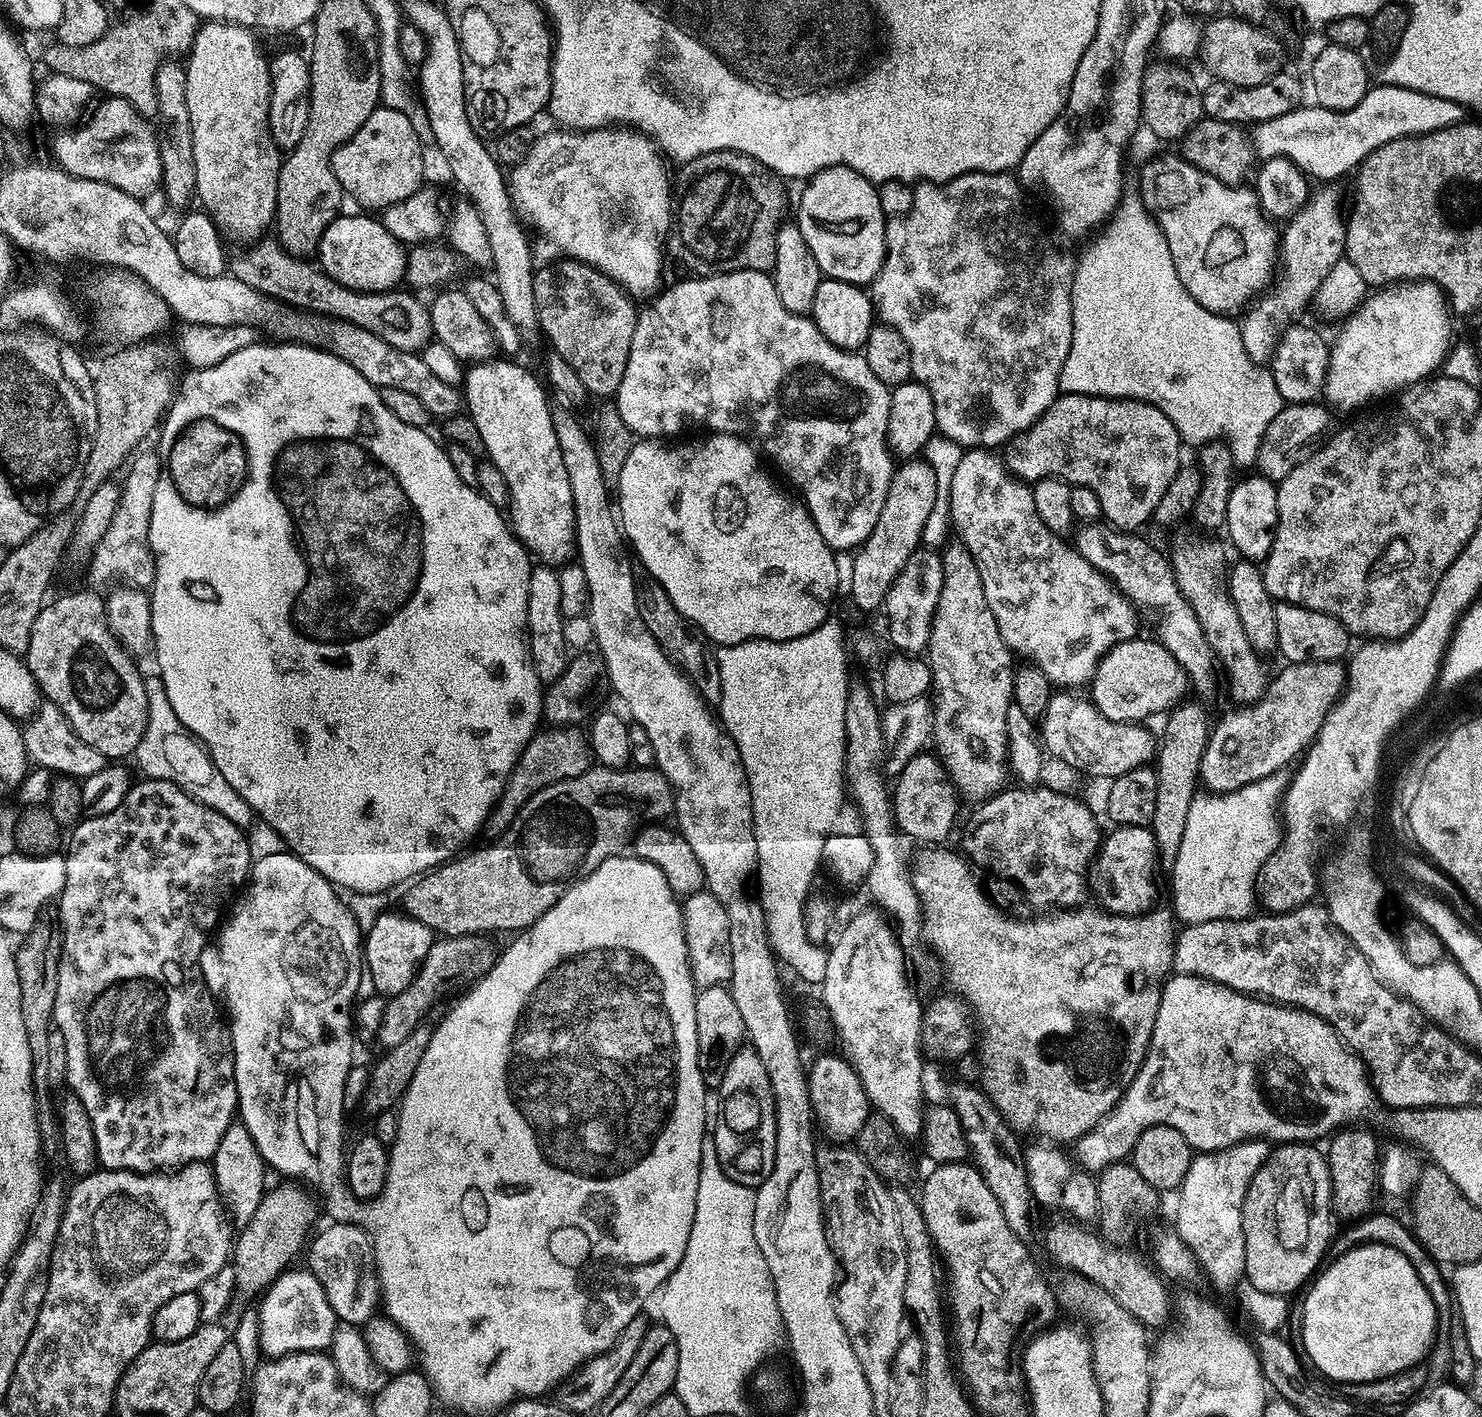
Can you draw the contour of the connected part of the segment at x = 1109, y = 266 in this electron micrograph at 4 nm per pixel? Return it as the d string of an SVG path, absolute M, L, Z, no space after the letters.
M1125 191L1119 207L1103 232L1104 234L1089 248L1088 253L1078 260L1072 274L1072 341L1070 354L1066 354L1066 362L1062 366L1060 375L1061 393L1107 396L1114 400L1143 400L1144 403L1153 404L1158 410L1162 410L1162 414L1166 414L1166 418L1174 422L1185 445L1203 446L1209 440L1223 438L1232 451L1233 465L1237 469L1248 467L1251 469L1258 458L1258 446L1262 446L1262 434L1266 434L1266 426L1270 426L1270 422L1274 422L1274 418L1278 418L1278 414L1286 407L1282 394L1278 394L1278 386L1274 382L1271 371L1267 367L1255 366L1252 363L1246 354L1246 346L1242 346L1240 325L1235 319L1219 312L1206 310L1206 306L1190 298L1186 286L1182 286L1178 278L1178 270L1174 270L1174 258L1170 258L1170 246L1166 246L1166 238L1156 224L1156 220L1149 214L1143 200L1140 199L1139 191Z

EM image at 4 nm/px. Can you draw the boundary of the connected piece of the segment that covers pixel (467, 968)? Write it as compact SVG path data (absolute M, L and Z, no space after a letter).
M450 936L447 938L433 939L430 950L418 970L418 974L412 979L410 985L402 990L400 995L394 995L387 999L383 1019L375 1033L375 1039L387 1050L398 1046L403 1039L408 1038L414 1029L421 1025L420 1016L424 1015L436 1002L440 992L451 980L456 980L465 972L470 976L489 972L492 968L494 951L492 952L491 939L479 936Z

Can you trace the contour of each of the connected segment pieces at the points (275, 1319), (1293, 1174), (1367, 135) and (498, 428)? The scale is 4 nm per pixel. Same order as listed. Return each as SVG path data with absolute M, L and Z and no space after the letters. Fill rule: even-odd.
M303 1267L284 1270L263 1293L264 1302L259 1303L260 1313L260 1351L265 1357L275 1358L288 1356L291 1352L322 1352L332 1347L334 1330L338 1323L334 1310L326 1298L326 1290L322 1290L322 1282L310 1270Z
M1284 1142L1277 1148L1280 1149L1277 1152L1275 1149L1268 1161L1260 1167L1258 1174L1254 1174L1240 1208L1244 1235L1243 1275L1254 1286L1258 1286L1258 1290L1266 1290L1266 1294L1288 1296L1292 1292L1299 1293L1313 1279L1314 1273L1321 1267L1320 1259L1323 1258L1328 1243L1334 1240L1332 1179L1327 1159L1322 1155L1321 1149L1319 1152L1311 1143Z
M1377 83L1369 87L1365 97L1353 109L1335 112L1319 106L1301 106L1290 110L1290 114L1282 114L1282 118L1270 118L1266 122L1255 125L1251 129L1253 147L1264 160L1275 156L1294 162L1304 175L1316 182L1336 182L1339 176L1351 173L1360 167L1360 163L1374 150L1386 146L1386 142L1401 140L1403 136L1421 136L1434 130L1442 130L1446 126L1465 123L1466 109L1458 102L1450 102L1450 98L1434 98L1430 94L1422 94L1418 90L1410 90L1393 84Z
M500 359L504 360L473 363L465 371L462 400L467 415L482 433L482 442L486 442L487 459L502 470L502 478L510 486L510 510L514 512L510 524L515 539L533 557L541 556L545 565L561 566L574 556L576 519L570 478L562 462L558 434L554 434L553 409L548 408L549 393L541 381L540 385L522 365L512 361L515 359Z

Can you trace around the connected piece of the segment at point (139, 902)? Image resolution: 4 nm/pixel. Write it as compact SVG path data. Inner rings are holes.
M147 778L141 781L141 784L136 782L131 785L117 809L101 816L89 815L71 829L69 836L72 837L69 840L67 837L65 888L58 899L62 947L58 962L54 1024L66 1042L67 1087L80 1099L82 1106L86 1106L86 1114L90 1114L92 1119L97 1161L105 1169L114 1172L160 1174L165 1170L185 1168L188 1164L211 1161L218 1150L218 1142L222 1142L222 1134L226 1134L238 1112L232 1030L218 1007L216 997L204 985L200 959L210 940L208 931L221 923L234 897L247 885L254 861L250 858L245 829L234 826L230 818L222 818L218 810L210 810L210 806L190 798L190 794L170 782Z

